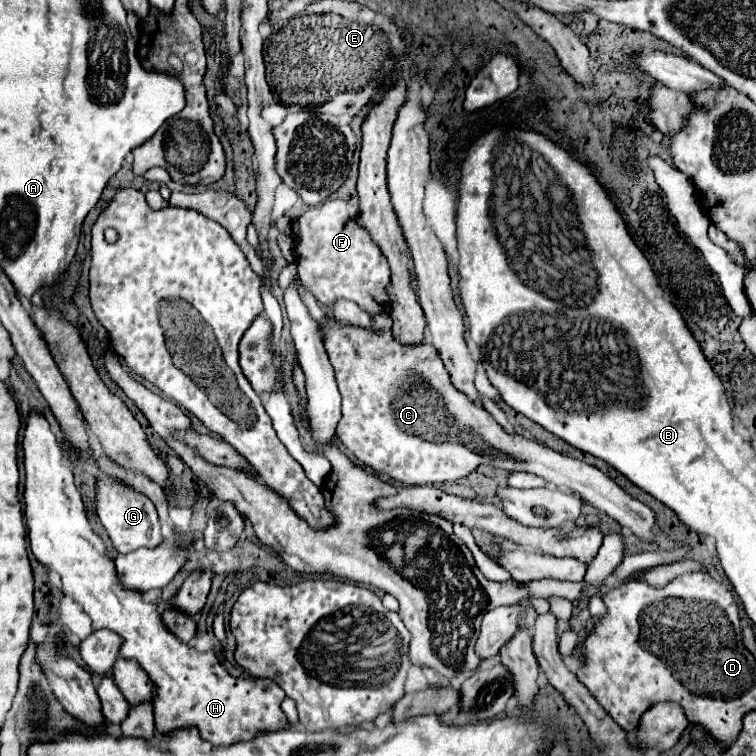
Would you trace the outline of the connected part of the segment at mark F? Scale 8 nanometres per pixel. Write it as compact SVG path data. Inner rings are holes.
M328 200L322 206L310 208L298 218L300 234L296 244L296 262L302 284L316 296L322 304L332 304L338 298L354 300L368 314L386 312L386 284L388 284L388 262L364 228L356 222L350 206L344 200ZM314 224L314 236L312 236ZM360 262L372 270L358 270Z

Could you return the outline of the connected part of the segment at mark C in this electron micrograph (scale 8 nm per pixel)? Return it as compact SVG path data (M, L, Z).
M330 316L320 322L320 332L328 358L334 366L338 390L342 394L342 418L336 426L336 436L360 464L370 466L378 474L386 474L388 478L404 486L426 486L462 480L480 464L490 464L508 472L530 472L544 478L556 490L580 496L586 504L608 514L622 528L628 528L642 542L654 542L652 528L656 526L656 518L646 504L628 496L612 478L602 474L596 466L564 456L520 434L508 434L482 406L472 402L452 384L450 374L446 372L440 354L432 344L402 344L392 336L392 330L368 330L362 326L348 326L336 322Z

